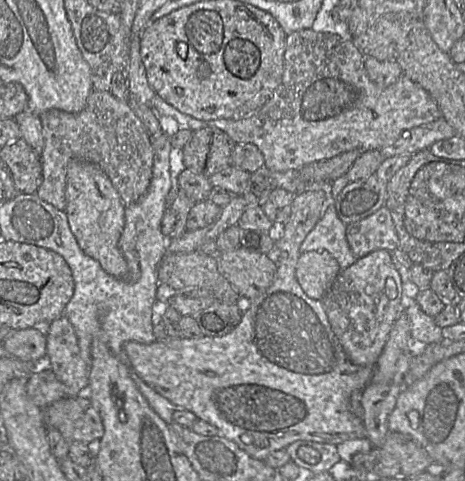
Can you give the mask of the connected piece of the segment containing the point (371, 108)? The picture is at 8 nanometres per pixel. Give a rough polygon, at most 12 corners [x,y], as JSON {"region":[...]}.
{"region":[[288,34],[273,96],[209,120],[266,172],[381,150],[442,118],[347,37]]}

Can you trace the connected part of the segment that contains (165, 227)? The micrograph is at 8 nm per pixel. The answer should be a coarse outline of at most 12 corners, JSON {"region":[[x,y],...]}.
{"region":[[172,186],[161,221],[167,239],[187,231],[195,203]]}

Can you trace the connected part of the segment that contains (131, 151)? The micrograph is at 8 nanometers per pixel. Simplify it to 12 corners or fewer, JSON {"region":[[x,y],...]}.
{"region":[[110,92],[39,115],[43,181],[65,210],[66,172],[98,165],[124,205],[152,179],[142,122]]}

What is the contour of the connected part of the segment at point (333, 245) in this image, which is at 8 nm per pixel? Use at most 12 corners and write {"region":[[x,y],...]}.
{"region":[[331,182],[325,211],[300,253],[329,252],[341,269],[358,260],[338,217],[336,197],[348,183]]}

